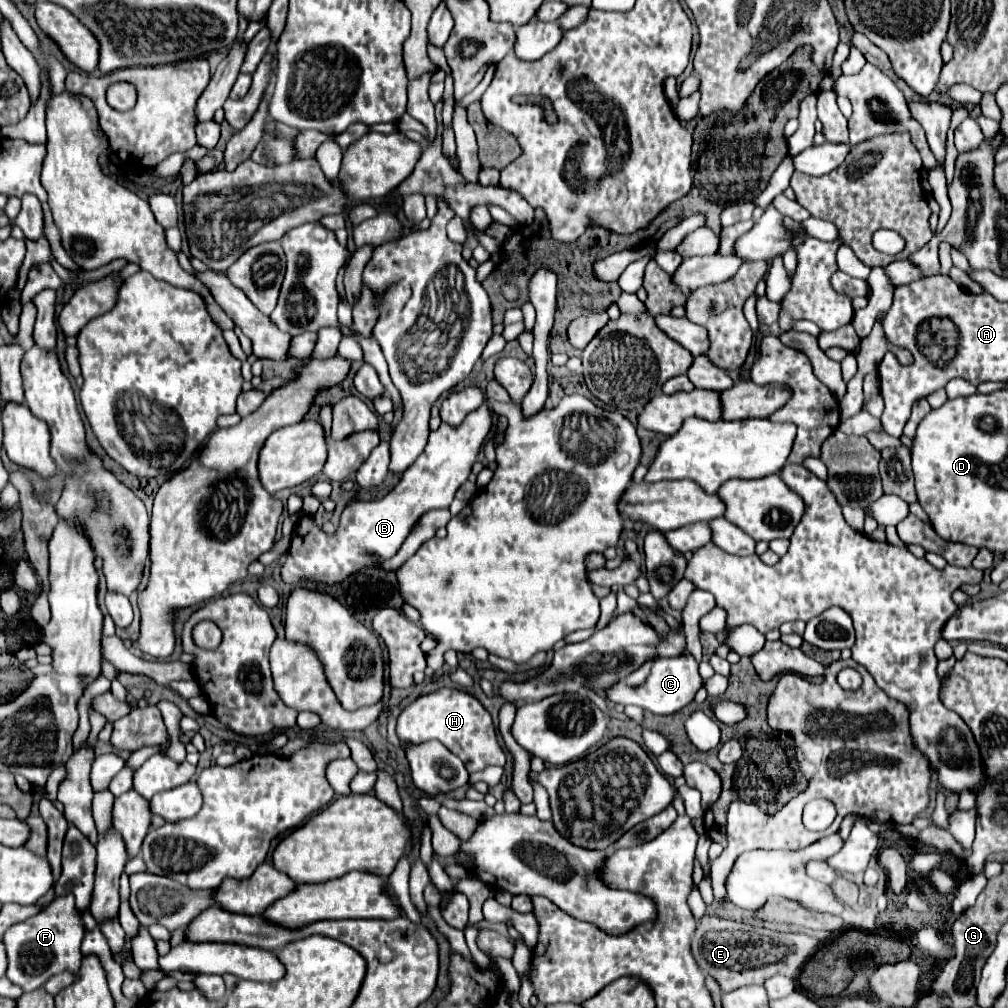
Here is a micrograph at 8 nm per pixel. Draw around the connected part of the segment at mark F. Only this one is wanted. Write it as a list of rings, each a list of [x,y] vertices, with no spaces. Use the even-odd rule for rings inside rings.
[[[71,895],[59,897],[47,909],[29,917],[27,921],[15,923],[5,931],[5,947],[9,957],[7,979],[19,985],[23,991],[35,991],[49,981],[49,977],[71,971],[77,973],[81,965],[81,941],[85,935],[85,927],[75,909],[75,899]]]

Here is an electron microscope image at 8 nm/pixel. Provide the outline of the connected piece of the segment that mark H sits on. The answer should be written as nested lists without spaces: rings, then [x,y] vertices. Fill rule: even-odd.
[[[439,689],[405,707],[397,719],[397,737],[401,743],[413,745],[437,739],[465,763],[469,773],[483,771],[489,765],[505,765],[507,761],[489,711],[473,695],[459,689]]]

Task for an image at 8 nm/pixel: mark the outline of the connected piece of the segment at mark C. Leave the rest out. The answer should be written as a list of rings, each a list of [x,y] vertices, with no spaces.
[[[689,651],[683,653],[683,657],[657,657],[653,661],[653,669],[651,669],[649,677],[645,679],[645,683],[641,683],[639,687],[629,687],[625,681],[617,681],[615,685],[609,685],[605,689],[605,695],[613,703],[637,705],[655,715],[671,715],[671,713],[677,713],[679,709],[683,709],[685,705],[689,705],[693,701],[695,693],[701,689],[703,679],[697,669],[699,669],[699,663],[693,659],[693,655]]]

